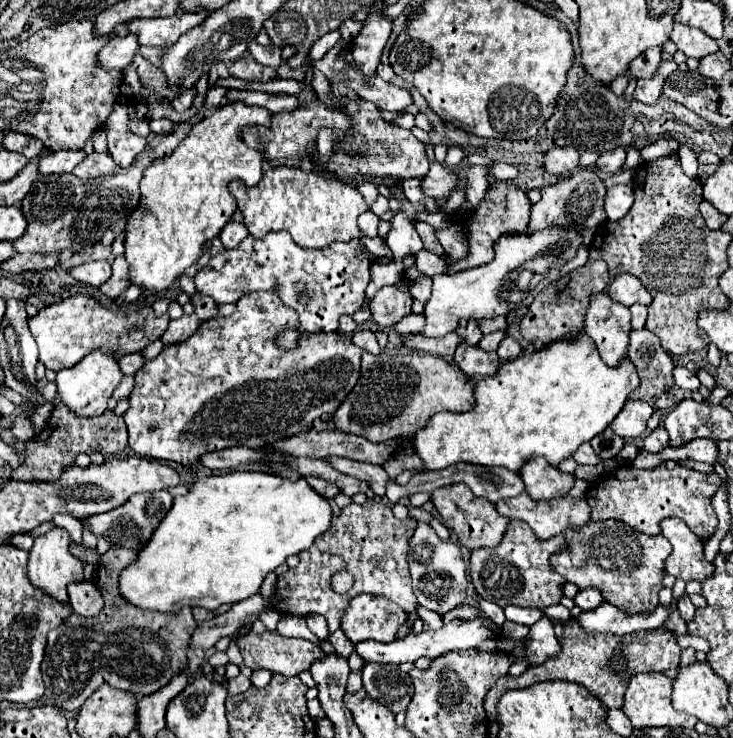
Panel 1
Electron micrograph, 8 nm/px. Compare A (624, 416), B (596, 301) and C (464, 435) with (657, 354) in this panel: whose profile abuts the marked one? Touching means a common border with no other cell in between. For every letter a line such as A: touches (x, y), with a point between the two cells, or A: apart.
A: touches (643, 400)
B: touches (628, 342)
C: touches (637, 374)

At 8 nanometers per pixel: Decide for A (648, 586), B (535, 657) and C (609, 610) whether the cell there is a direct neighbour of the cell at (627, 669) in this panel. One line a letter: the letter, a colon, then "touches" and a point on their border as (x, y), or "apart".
A: apart
B: touches (549, 657)
C: touches (613, 633)

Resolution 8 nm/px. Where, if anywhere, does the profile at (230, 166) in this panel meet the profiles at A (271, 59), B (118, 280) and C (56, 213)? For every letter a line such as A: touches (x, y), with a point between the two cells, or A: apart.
A: apart
B: touches (129, 267)
C: touches (139, 192)

